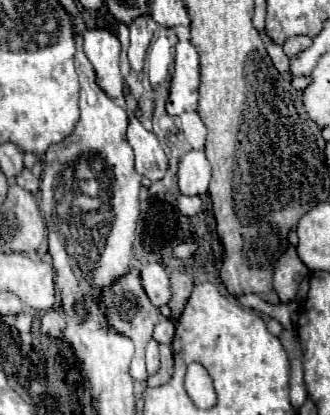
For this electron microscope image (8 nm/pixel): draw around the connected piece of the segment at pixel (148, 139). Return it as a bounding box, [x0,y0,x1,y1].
[127,115,167,181]

